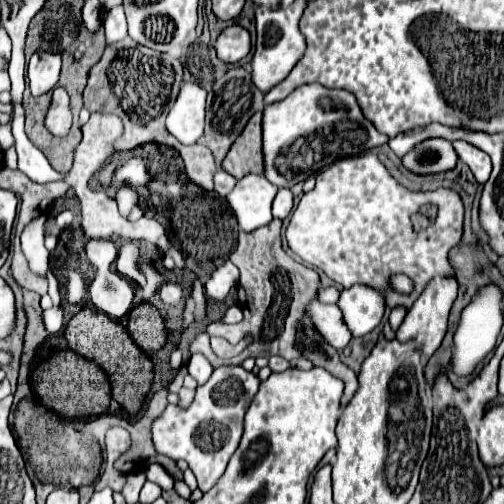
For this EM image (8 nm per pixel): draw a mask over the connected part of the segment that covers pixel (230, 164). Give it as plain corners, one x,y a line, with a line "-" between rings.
261,111
251,115
251,123
239,133
239,139
227,151
221,167
233,177
241,179
247,173
263,171
263,153
261,153

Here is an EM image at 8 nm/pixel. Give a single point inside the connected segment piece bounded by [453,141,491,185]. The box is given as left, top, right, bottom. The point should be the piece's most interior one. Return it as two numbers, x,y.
479,162

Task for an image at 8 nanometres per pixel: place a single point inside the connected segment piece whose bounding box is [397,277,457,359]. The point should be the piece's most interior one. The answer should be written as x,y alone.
426,322

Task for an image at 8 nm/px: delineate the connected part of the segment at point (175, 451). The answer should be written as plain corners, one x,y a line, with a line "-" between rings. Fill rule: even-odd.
221,365
213,371
213,375
209,377
209,381
201,387
197,387
197,393
195,393
195,399
193,403
187,407
187,409
179,409
177,405
167,405
167,409
163,411
163,415
159,419
155,419
153,423
153,443
155,443
155,449
171,459
185,459
189,463
189,469
193,471
193,475
197,477
197,487
205,493
209,491
213,485
215,485
215,479
219,479
229,463
229,457
235,453
239,441
241,441
241,435
243,435
243,417
245,417
245,411
251,403
251,399
255,397
257,389
259,389
259,377
253,375
251,371
245,371
241,365
235,367
235,365
-
219,421
227,427
227,435
225,439
221,441
221,447
219,447

